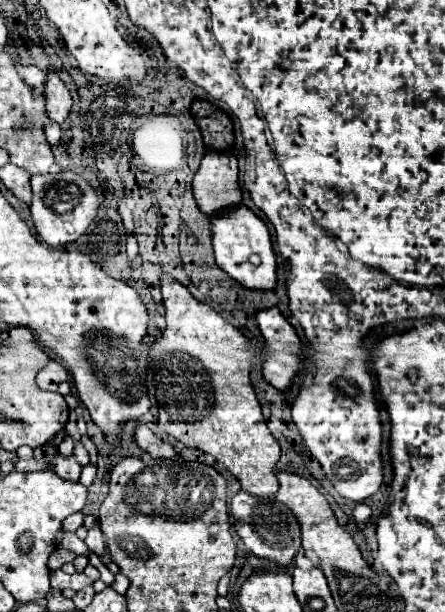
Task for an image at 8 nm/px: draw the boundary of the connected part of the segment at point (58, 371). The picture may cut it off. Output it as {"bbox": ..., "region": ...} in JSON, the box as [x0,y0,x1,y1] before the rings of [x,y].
{"bbox":[36,361,70,395],"region":[[[50,361],[38,373],[36,383],[38,383],[40,389],[46,389],[46,391],[56,391],[60,395],[68,395],[70,393],[70,373],[58,361]]]}

